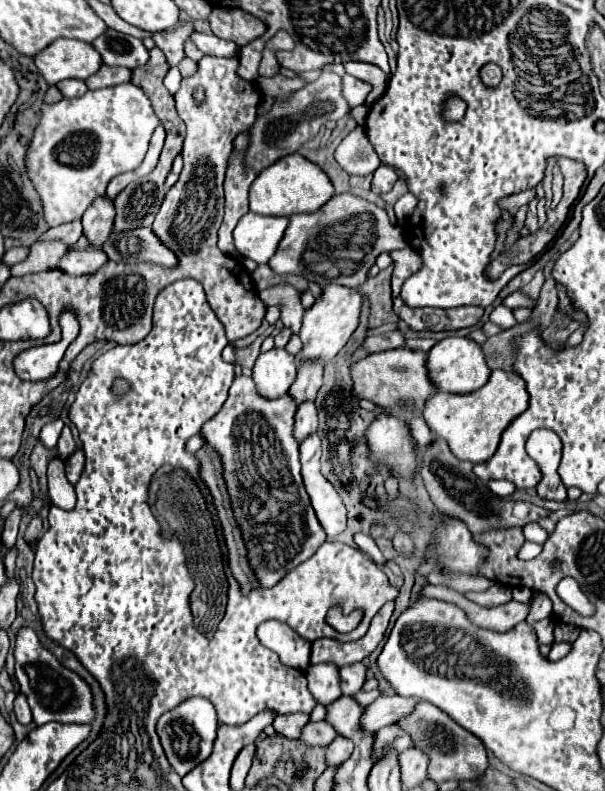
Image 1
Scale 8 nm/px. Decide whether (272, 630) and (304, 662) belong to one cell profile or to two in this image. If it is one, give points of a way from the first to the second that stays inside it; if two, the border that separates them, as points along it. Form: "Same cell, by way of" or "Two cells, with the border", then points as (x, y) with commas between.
Same cell, by way of (294, 655)

